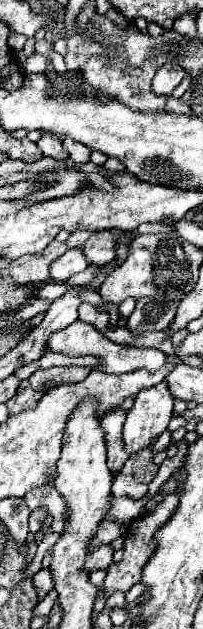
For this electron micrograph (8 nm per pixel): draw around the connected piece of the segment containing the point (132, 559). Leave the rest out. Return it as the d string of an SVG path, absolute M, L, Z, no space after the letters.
M166 497L162 501L162 505L158 505L150 515L140 517L130 523L126 539L124 539L124 559L118 565L110 565L108 573L104 577L104 595L106 597L110 597L114 591L128 593L132 585L142 581L142 569L148 563L148 557L152 557L152 549L156 549L156 541L152 541L152 537L154 537L156 529L160 529L160 525L164 525L164 521L168 521L168 517L172 517L172 509L176 509L176 497Z

